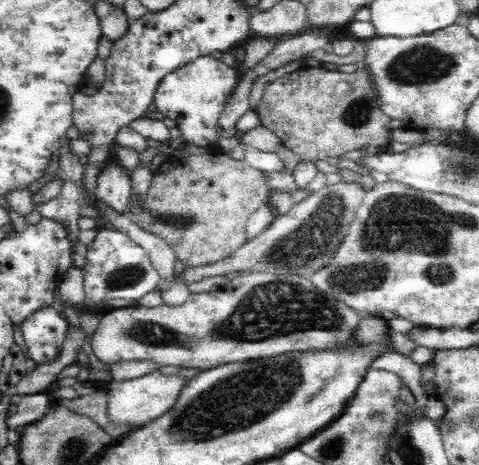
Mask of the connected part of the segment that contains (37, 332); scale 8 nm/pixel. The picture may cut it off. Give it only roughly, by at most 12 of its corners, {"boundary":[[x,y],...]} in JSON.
{"boundary":[[48,306],[19,324],[35,364],[55,360],[71,325]]}

